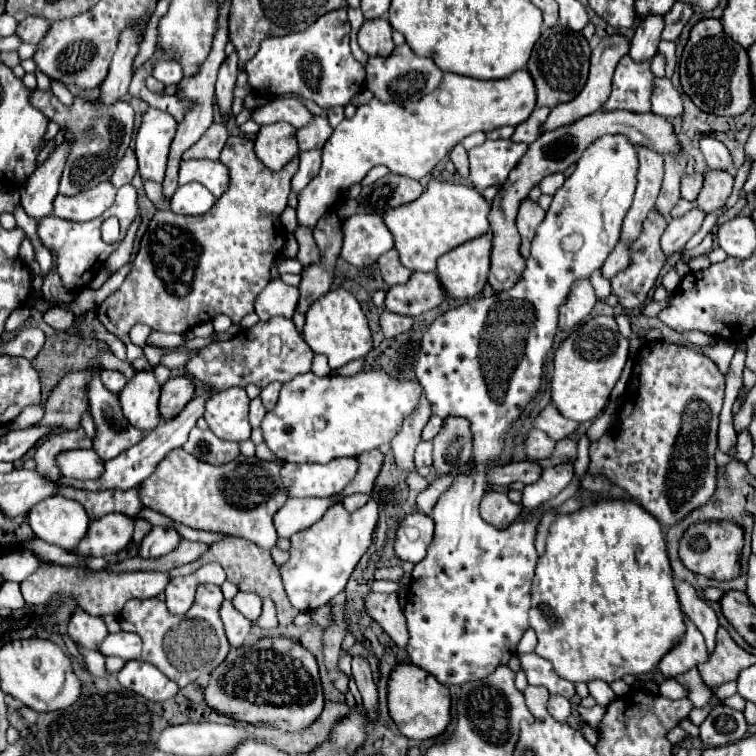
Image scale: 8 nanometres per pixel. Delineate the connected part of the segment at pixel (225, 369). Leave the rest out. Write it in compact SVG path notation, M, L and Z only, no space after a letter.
M278 316L268 320L268 324L258 322L254 328L240 330L234 338L226 342L216 342L202 348L200 354L186 364L186 370L190 378L216 390L246 384L256 384L264 388L270 382L286 382L292 380L292 376L308 372L312 366L312 358L314 352L302 340L300 332L294 328L294 322Z

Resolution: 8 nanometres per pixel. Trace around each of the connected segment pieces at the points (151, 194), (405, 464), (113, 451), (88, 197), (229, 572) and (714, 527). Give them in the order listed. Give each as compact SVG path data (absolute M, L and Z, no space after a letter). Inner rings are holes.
M144 180L144 190L146 190L148 198L152 200L152 204L158 206L158 210L170 210L170 202L164 200L164 196L162 196L162 184L152 182L152 180Z
M422 394L420 396L420 404L416 406L416 410L404 420L402 424L402 430L396 434L396 440L392 440L392 450L394 450L394 458L396 462L400 464L400 468L410 474L414 472L414 450L418 446L418 442L422 440L420 438L420 432L422 428L426 426L428 418L432 416L432 410L430 410L430 402L428 398Z
M92 360L90 364L90 370L92 370L92 378L86 386L86 394L88 394L88 404L90 404L90 414L92 414L92 420L94 420L94 426L96 426L96 434L92 438L94 442L94 452L102 458L102 460L112 460L116 458L118 454L122 454L124 450L128 450L130 446L138 444L142 438L144 438L144 432L134 428L132 424L128 424L122 408L120 408L120 400L118 400L118 394L110 392L102 380L100 380L100 364L98 360Z
M110 182L98 184L96 188L78 192L74 196L58 194L54 200L54 216L72 222L88 222L102 216L102 212L112 206L114 196L116 188L112 188Z
M226 536L226 538L222 538L220 542L212 542L210 548L204 552L204 556L200 556L198 562L192 562L192 564L186 564L186 566L180 566L180 568L174 568L168 576L174 578L174 576L178 576L178 574L180 574L180 576L182 576L182 574L190 574L190 572L194 572L194 568L198 568L198 566L202 566L202 564L208 564L208 562L218 562L218 564L224 568L228 580L230 580L232 584L236 584L238 590L242 590L242 592L256 592L260 598L266 598L266 596L272 598L272 600L276 602L276 608L278 608L278 622L280 622L282 626L292 624L292 620L296 618L298 610L292 608L292 604L290 604L290 600L288 600L286 592L284 592L284 586L280 584L278 566L274 564L274 560L272 560L272 556L270 556L268 550L262 550L260 546L256 546L256 544L250 542L250 540Z
M702 522L696 524L692 528L688 528L688 532L684 534L684 538L680 540L680 558L684 562L684 566L696 574L702 574L706 578L712 580L734 580L740 576L740 554L742 554L742 546L744 546L744 532L730 522ZM704 538L706 546L702 552L698 552L696 548L692 548L692 544Z

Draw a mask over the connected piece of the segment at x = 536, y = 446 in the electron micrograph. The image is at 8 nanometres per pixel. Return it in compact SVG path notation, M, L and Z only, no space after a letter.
M532 428L528 430L528 436L526 436L526 454L528 458L532 460L538 460L538 458L548 458L554 450L556 442L554 440L548 440L548 436L544 436L544 432Z

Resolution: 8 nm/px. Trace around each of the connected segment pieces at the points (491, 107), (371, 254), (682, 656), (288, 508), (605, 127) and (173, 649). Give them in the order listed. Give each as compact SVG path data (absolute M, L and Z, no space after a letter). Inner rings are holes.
M518 70L508 78L500 78L500 80L476 80L476 78L448 72L442 78L442 86L418 102L394 104L394 102L380 102L378 98L372 98L368 104L358 106L352 118L344 118L342 124L334 128L332 136L324 144L324 164L318 176L314 176L312 182L298 194L298 208L296 208L298 222L304 226L316 226L316 222L326 214L326 210L330 212L334 210L336 204L340 204L342 192L346 194L350 186L362 182L362 178L378 164L392 166L394 174L420 180L426 174L430 174L432 168L460 140L464 140L472 132L490 132L502 126L518 126L530 116L534 108L536 108L536 88L532 84L532 78L528 76L528 70Z
M354 214L344 220L344 246L340 256L352 266L374 264L384 252L394 248L392 234L384 228L380 214Z
M684 616L684 624L686 624L684 636L674 644L674 648L658 664L658 668L662 670L662 674L666 678L682 674L688 668L694 668L700 662L708 660L708 650L706 650L706 644L704 644L704 636L688 620L688 616Z
M336 496L330 498L290 498L284 502L284 506L274 514L274 528L280 532L290 530L304 530L312 526L326 514L326 510L336 504Z
M598 110L590 116L584 116L582 120L570 124L570 126L562 126L558 130L552 132L544 132L542 136L538 136L538 140L534 144L528 146L526 156L518 162L518 166L510 172L508 180L502 184L502 188L498 190L498 194L492 200L492 210L488 214L488 222L494 234L494 244L492 244L492 268L490 268L490 276L488 276L488 284L500 292L500 290L510 290L512 286L516 286L516 282L522 278L522 272L526 268L526 260L520 256L520 234L516 230L516 212L520 202L528 196L528 192L548 174L554 172L564 172L568 166L576 164L576 160L582 156L582 152L600 136L606 134L624 134L630 138L630 142L636 144L648 144L648 148L656 148L656 152L660 154L672 154L672 152L680 152L680 142L676 140L676 134L672 130L672 124L662 118L656 116L652 112L648 114L636 114L636 112L628 112L628 110L614 110L614 112L604 112Z
M202 584L196 590L192 608L184 616L172 616L164 602L158 598L150 600L130 600L124 604L118 622L124 632L136 632L142 638L142 658L148 664L154 664L180 688L196 682L198 678L210 674L230 652L224 628L220 624L218 606L224 600L220 586ZM152 656L152 658L148 658Z

